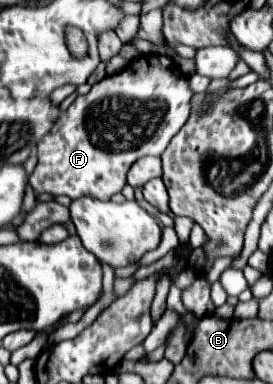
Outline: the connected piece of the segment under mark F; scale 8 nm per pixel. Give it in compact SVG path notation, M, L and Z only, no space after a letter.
M142 55L142 57L134 59L124 71L120 71L120 73L116 73L116 75L110 75L110 77L104 77L102 81L98 81L96 85L92 85L92 89L90 89L86 95L78 95L78 97L74 99L74 103L72 103L66 111L62 111L60 119L54 123L54 127L52 127L52 129L44 135L44 139L38 143L38 163L36 163L34 173L30 175L30 185L34 187L36 193L68 195L70 199L78 199L78 197L88 195L88 197L94 197L94 199L100 199L100 201L110 201L110 197L116 195L116 193L120 193L122 187L126 185L126 173L128 173L128 169L132 167L132 163L134 163L136 159L140 159L140 157L144 157L144 155L156 155L156 157L160 157L160 155L164 153L164 149L168 147L170 139L172 139L172 137L180 131L180 127L188 121L190 109L192 109L192 105L190 105L192 97L194 97L194 93L192 93L192 89L190 89L190 85L188 85L188 77L176 67L176 63L174 63L172 57L156 55L156 59L154 59L154 57L150 57L150 55Z

